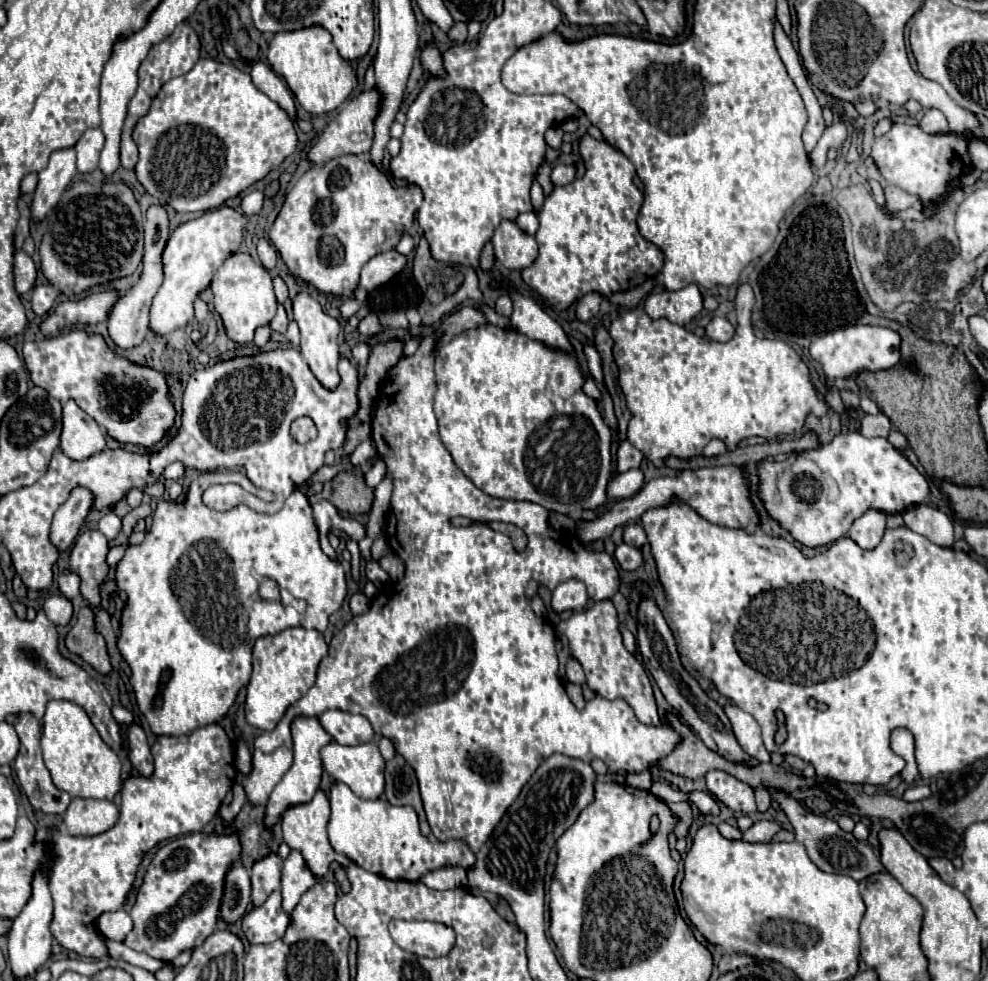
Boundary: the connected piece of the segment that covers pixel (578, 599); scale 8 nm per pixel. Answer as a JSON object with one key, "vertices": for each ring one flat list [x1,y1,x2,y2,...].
{"vertices":[[568,579,560,583,554,593,552,593,552,611,562,613,562,611,580,611,588,603,588,593,586,585,578,579]]}

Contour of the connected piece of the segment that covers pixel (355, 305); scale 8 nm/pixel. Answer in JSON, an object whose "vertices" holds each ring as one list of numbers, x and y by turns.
{"vertices":[[349,298,343,302,340,307,341,315,348,321,352,316,354,316,360,309,360,303,355,298]]}

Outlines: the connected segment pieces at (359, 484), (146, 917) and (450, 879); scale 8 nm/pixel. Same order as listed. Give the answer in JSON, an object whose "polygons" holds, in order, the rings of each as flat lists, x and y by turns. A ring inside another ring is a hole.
{"polygons":[[[342,471,332,481,324,483,322,497,340,511,350,515,364,515,372,509,374,489,366,485,362,475]],[[190,833,162,845,146,871,136,905,130,911,134,929,124,943,160,961,172,961,182,951,200,947,216,931,224,875,238,859,240,843,236,835]],[[442,867,438,871,430,871,422,877,422,881,436,891,448,891,456,887,468,887,468,875,462,867]]]}

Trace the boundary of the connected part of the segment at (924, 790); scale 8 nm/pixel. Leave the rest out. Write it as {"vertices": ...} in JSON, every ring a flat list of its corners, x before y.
{"vertices":[[912,785,912,787,908,787,908,789,904,791,904,795,902,795,902,799,908,801,908,803,920,801,920,799,926,799,926,797,930,797,928,785]]}

